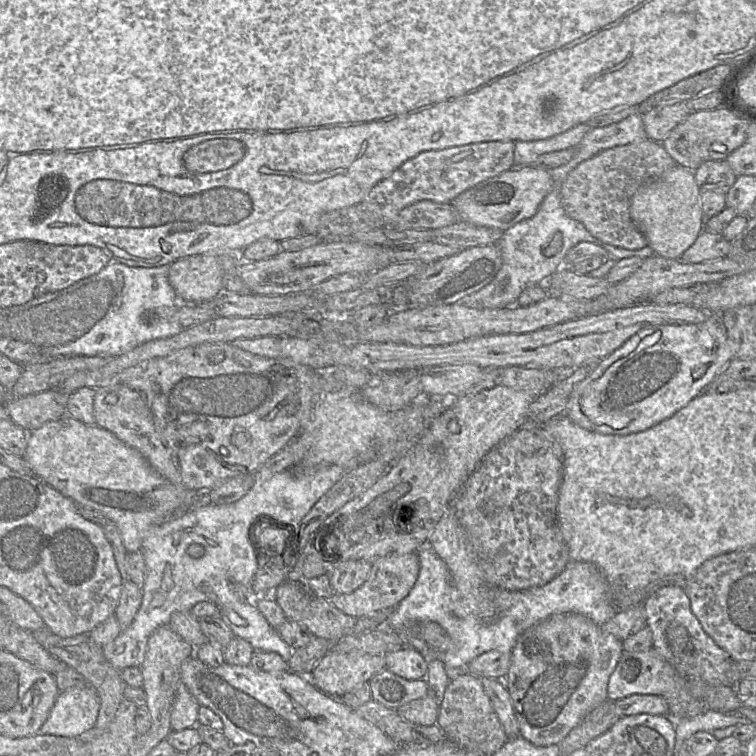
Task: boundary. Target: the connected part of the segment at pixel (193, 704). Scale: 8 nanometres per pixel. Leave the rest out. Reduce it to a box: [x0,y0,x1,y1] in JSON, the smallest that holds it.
[170,682,200,731]

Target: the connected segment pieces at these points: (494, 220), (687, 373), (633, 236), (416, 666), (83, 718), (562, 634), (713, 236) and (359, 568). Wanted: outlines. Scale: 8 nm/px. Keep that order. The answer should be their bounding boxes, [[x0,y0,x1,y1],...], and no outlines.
[[451,165,551,232],[564,314,734,435],[561,138,676,249],[385,646,428,680],[39,687,100,737],[504,613,623,746],[680,230,731,263],[330,560,371,594]]

